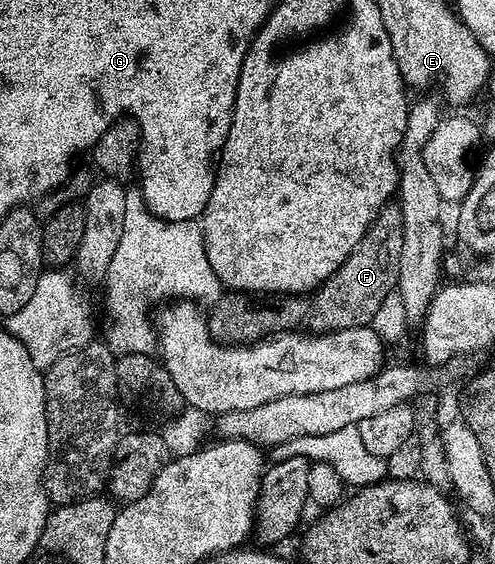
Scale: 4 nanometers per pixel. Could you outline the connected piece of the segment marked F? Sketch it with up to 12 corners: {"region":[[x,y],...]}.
{"region":[[379,210],[314,292],[315,333],[374,324],[399,285],[403,218]]}

